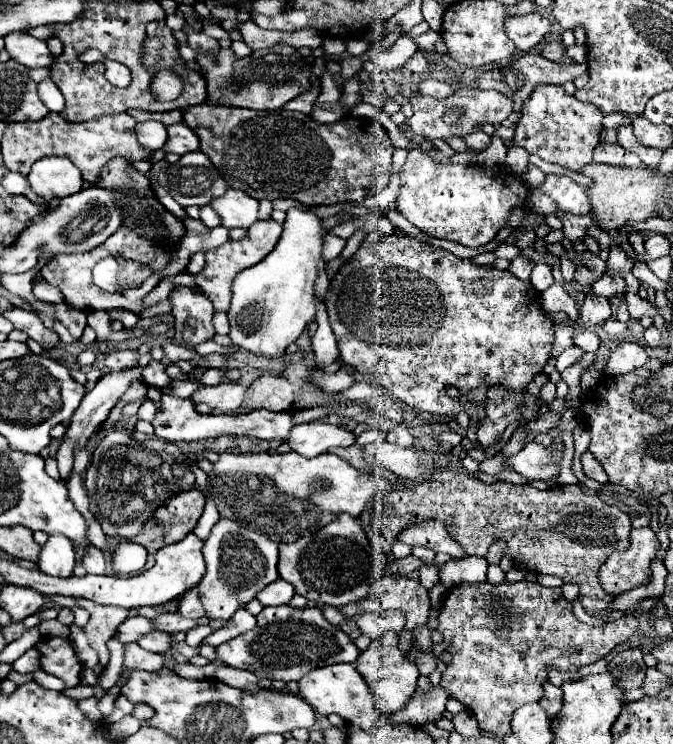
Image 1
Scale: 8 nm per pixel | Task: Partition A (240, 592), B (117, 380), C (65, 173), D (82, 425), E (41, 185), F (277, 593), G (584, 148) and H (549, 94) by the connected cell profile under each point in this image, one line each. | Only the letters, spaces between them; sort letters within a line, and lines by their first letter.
A
B D
C E
F
G H

